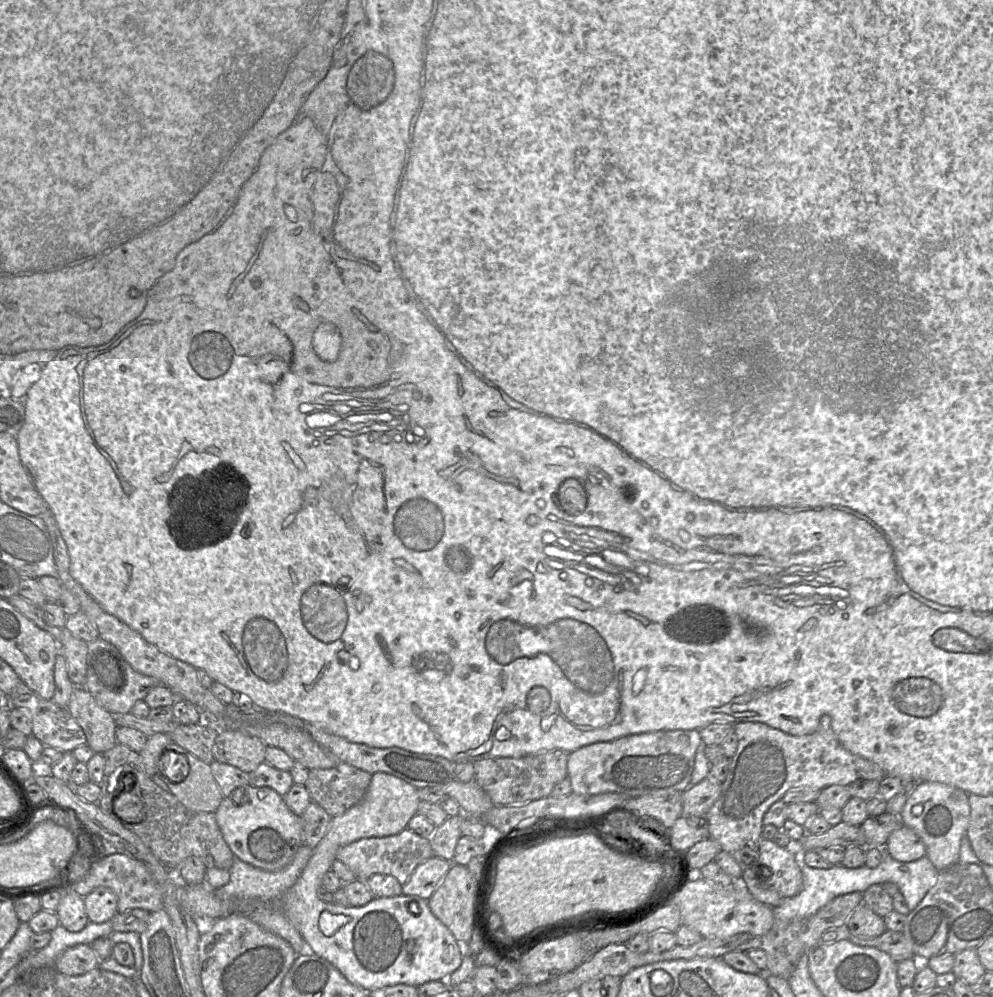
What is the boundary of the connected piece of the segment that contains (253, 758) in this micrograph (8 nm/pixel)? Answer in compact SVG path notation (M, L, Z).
M221 729L212 748L214 760L250 773L265 761L267 745L236 729Z

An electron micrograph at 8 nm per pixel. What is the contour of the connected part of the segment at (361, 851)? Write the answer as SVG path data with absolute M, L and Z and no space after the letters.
M406 827L394 835L361 838L342 846L336 852L335 860L343 862L358 880L366 882L372 875L386 874L395 877L400 884L404 885L415 868L432 856L434 855L430 839Z

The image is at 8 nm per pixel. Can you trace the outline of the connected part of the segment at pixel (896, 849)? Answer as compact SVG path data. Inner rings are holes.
M903 824L891 832L884 849L888 856L900 862L912 862L926 856L922 839L912 828Z

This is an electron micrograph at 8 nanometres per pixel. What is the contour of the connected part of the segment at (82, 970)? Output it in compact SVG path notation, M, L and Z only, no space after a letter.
M78 944L66 949L55 960L54 967L69 976L83 975L100 964L91 945Z

